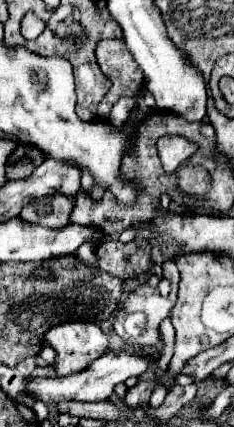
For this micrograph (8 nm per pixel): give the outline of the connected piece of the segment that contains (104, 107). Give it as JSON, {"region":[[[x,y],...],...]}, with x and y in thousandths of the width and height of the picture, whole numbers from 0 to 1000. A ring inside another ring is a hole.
{"region":[[[432,94],[415,108],[415,145],[432,169],[483,192],[474,211],[449,220],[449,230],[423,244],[423,272],[466,276],[474,248],[543,225],[585,230],[603,201],[611,201],[611,164],[594,164],[594,150],[560,136],[560,122],[543,117],[543,103],[517,94]]]}

